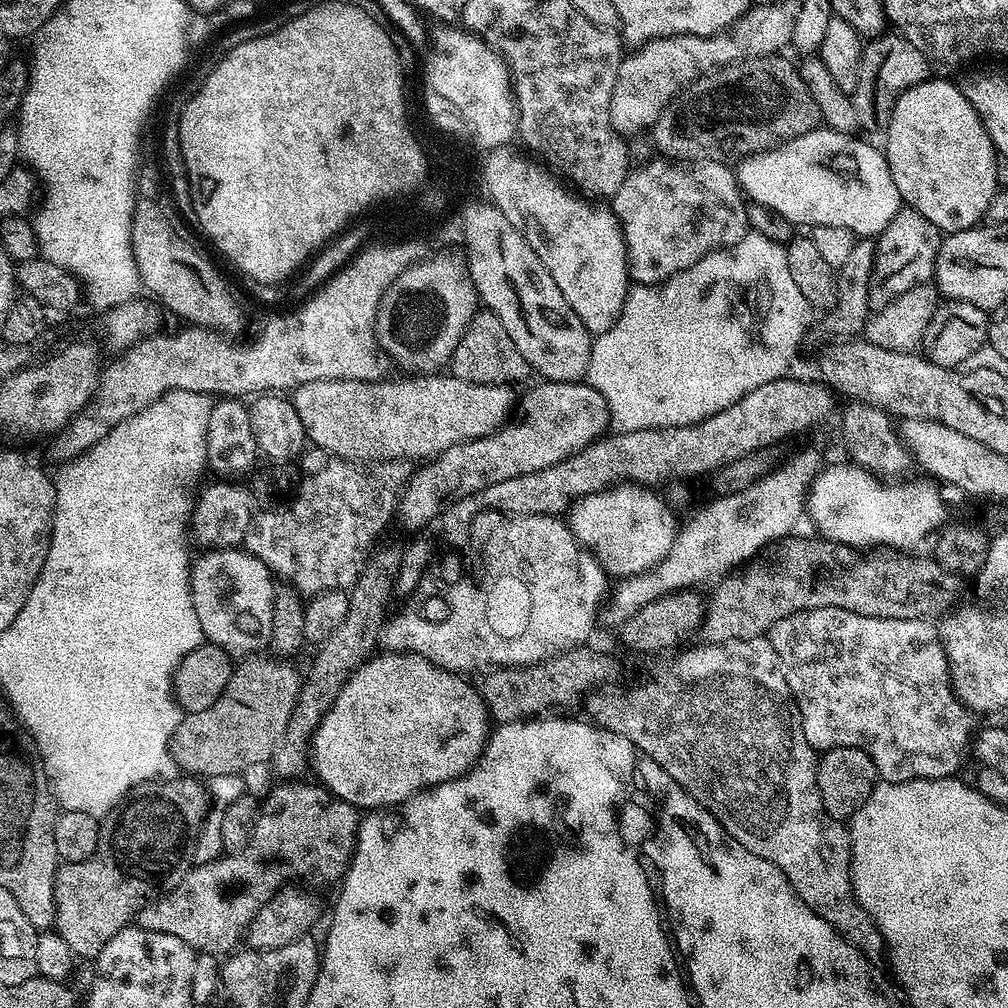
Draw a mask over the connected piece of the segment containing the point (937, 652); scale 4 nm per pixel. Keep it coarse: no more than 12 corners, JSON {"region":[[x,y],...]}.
{"region":[[837,608],[770,639],[817,750],[957,775],[973,717],[932,620]]}

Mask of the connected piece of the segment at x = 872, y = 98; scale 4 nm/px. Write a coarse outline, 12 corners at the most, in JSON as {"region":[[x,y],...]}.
{"region":[[905,36],[869,39],[851,93],[865,129],[887,129],[898,98],[929,79]]}

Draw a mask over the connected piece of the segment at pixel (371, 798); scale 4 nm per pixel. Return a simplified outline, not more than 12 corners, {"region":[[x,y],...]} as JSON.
{"region":[[373,655],[312,737],[319,783],[402,804],[484,754],[463,675]]}

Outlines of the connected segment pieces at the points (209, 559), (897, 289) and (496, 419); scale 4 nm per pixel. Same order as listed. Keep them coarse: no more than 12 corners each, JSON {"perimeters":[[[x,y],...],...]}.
{"perimeters":[[[243,550],[190,568],[204,639],[232,658],[269,647],[274,577]],[[904,206],[875,237],[868,307],[929,283],[942,233]],[[451,374],[315,380],[290,399],[315,447],[424,462],[492,436],[509,385]]]}

